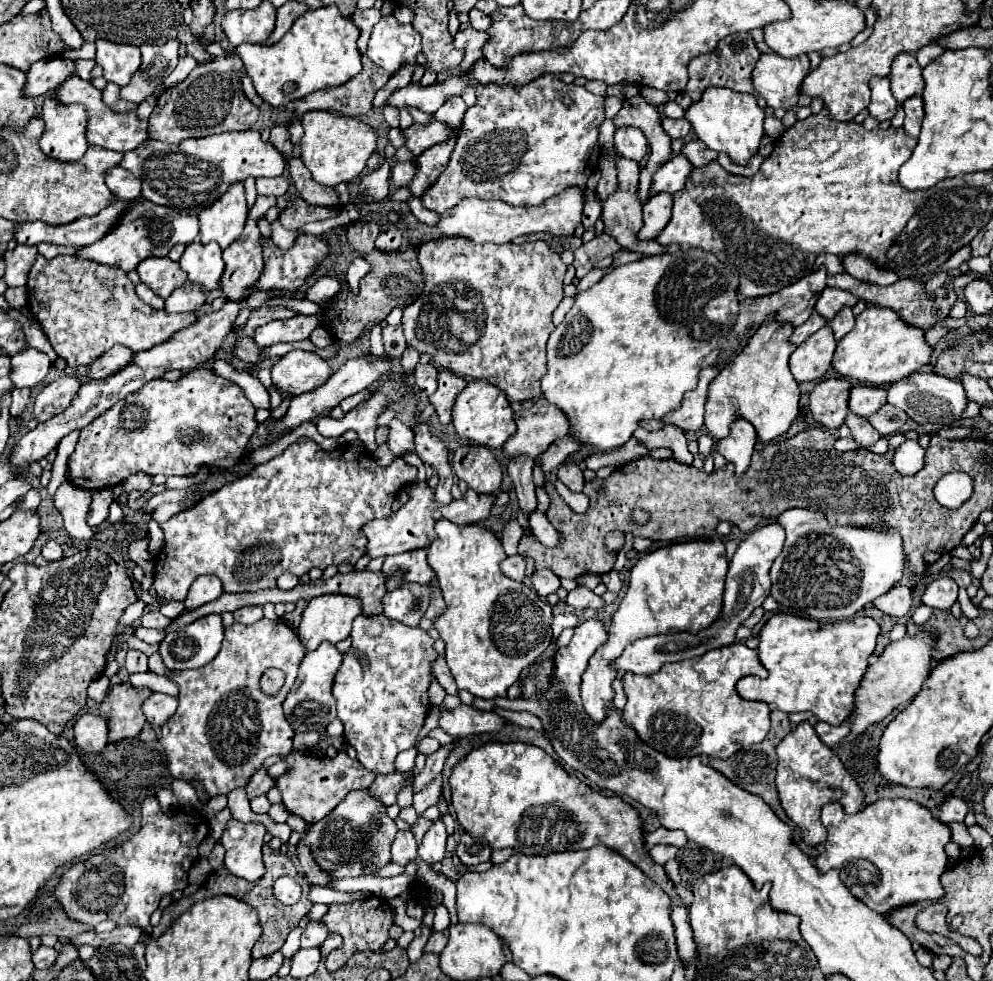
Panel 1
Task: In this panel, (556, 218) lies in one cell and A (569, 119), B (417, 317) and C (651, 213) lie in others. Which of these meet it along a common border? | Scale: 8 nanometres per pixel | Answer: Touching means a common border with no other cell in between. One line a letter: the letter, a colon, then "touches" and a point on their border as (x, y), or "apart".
A: touches (509, 203)
B: touches (476, 241)
C: apart

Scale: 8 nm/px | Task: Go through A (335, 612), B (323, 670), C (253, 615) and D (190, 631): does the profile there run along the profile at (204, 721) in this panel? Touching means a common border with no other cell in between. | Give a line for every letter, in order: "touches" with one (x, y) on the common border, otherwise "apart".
A: touches (300, 641)
B: touches (287, 694)
C: touches (248, 624)
D: touches (206, 663)

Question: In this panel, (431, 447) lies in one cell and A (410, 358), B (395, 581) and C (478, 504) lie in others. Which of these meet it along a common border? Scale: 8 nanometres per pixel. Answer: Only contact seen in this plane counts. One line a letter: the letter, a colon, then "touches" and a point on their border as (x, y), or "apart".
A: apart
B: apart
C: touches (448, 503)

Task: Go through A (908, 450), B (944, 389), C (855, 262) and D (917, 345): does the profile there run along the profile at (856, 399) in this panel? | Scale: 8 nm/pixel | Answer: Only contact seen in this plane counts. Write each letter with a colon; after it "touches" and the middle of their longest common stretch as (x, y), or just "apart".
A: apart
B: touches (886, 395)
C: apart
D: touches (870, 385)

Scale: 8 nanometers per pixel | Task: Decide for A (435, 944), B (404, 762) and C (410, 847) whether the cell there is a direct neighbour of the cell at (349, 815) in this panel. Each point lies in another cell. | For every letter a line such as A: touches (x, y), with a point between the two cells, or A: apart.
A: apart
B: apart
C: touches (390, 846)

